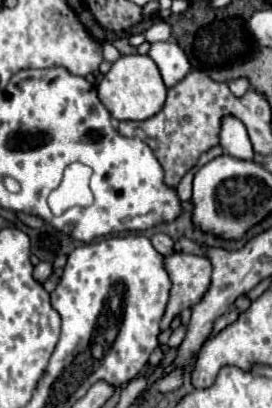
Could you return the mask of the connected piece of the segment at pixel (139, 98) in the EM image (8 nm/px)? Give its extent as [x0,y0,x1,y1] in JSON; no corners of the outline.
[96,54,166,120]

